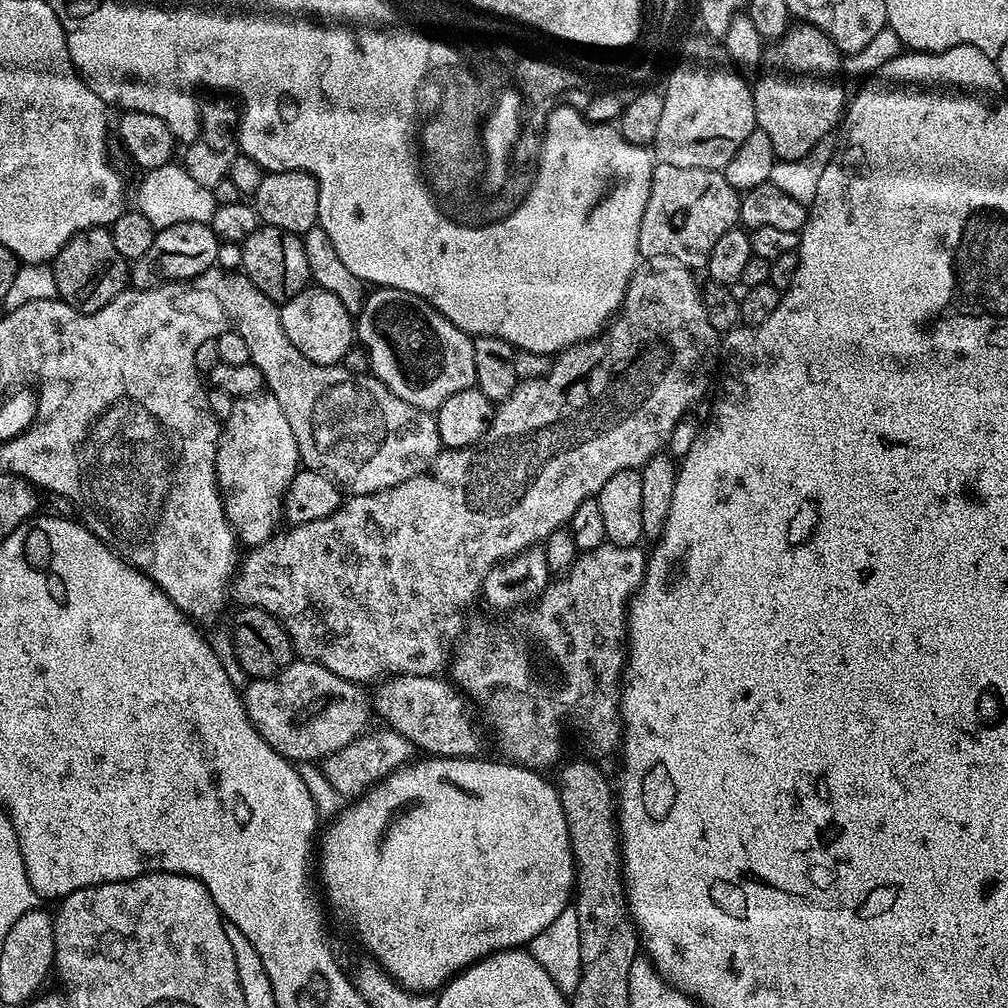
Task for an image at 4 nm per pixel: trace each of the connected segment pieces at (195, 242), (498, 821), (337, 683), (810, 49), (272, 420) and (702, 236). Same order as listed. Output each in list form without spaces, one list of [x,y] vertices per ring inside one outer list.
[[[180,222],[178,226],[168,226],[157,231],[150,250],[142,258],[131,261],[130,284],[133,289],[157,288],[160,284],[187,282],[204,272],[217,267],[216,259],[221,241],[214,234],[211,224],[200,222]]]
[[[433,756],[409,762],[397,772],[392,772],[381,784],[353,799],[323,829],[318,840],[318,860],[324,863],[324,873],[319,873],[318,880],[324,883],[322,896],[327,907],[332,908],[348,924],[356,927],[356,932],[364,936],[367,951],[388,969],[388,973],[409,992],[432,994],[444,987],[460,971],[477,964],[482,958],[493,956],[495,952],[504,952],[508,948],[524,948],[531,945],[532,939],[562,910],[566,910],[574,900],[576,886],[576,858],[572,853],[570,830],[566,814],[562,810],[560,794],[555,783],[547,784],[539,771],[511,762],[499,764],[496,760],[480,760],[470,756]]]
[[[296,658],[277,676],[265,680],[253,679],[243,689],[242,699],[254,730],[258,730],[258,734],[262,734],[262,738],[266,738],[266,742],[274,750],[278,750],[278,754],[293,762],[320,762],[325,756],[342,750],[369,731],[368,723],[374,720],[374,704],[369,693],[367,696],[360,688],[363,687],[359,683],[326,670],[326,666],[316,664],[313,660]]]
[[[796,22],[788,29],[788,33],[775,41],[767,49],[766,64],[784,76],[764,76],[752,88],[754,98],[754,114],[756,127],[766,132],[773,143],[773,152],[777,161],[800,160],[814,150],[814,146],[825,139],[824,136],[832,127],[841,123],[846,111],[846,95],[844,88],[832,75],[842,68],[842,53],[832,39],[813,24]]]
[[[265,390],[256,396],[234,399],[234,410],[230,410],[230,418],[222,421],[220,441],[216,447],[216,484],[224,500],[224,512],[241,545],[255,546],[273,539],[276,523],[282,520],[284,496],[301,468],[298,442],[294,438],[294,430],[290,430],[290,422],[286,422],[286,414],[282,414],[282,406],[278,406],[278,398]]]
[[[657,163],[652,170],[650,182],[650,198],[646,202],[646,210],[640,219],[638,230],[638,246],[640,256],[674,256],[685,268],[703,269],[708,263],[710,250],[714,250],[714,242],[726,234],[726,230],[740,224],[741,193],[730,186],[723,171],[714,168],[687,168],[686,166],[670,166]]]

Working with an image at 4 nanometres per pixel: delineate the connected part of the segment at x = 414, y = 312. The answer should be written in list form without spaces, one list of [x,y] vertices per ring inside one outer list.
[[[377,287],[369,291],[359,316],[354,320],[354,336],[368,356],[371,375],[377,376],[388,389],[398,394],[402,402],[410,402],[410,406],[424,412],[435,413],[442,402],[450,398],[450,394],[458,394],[458,390],[466,390],[475,385],[473,337],[458,330],[458,326],[451,324],[437,308],[431,308],[414,294],[397,288]]]

